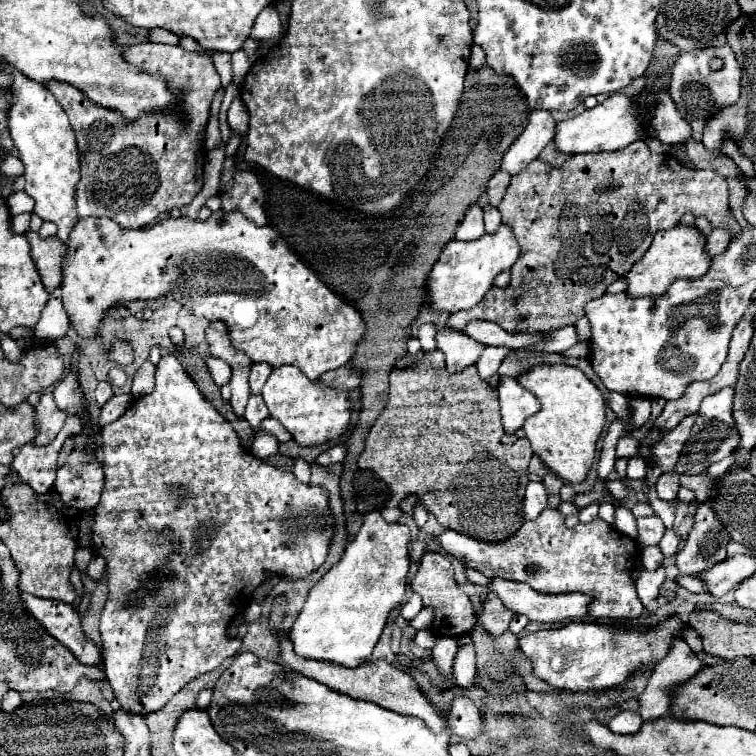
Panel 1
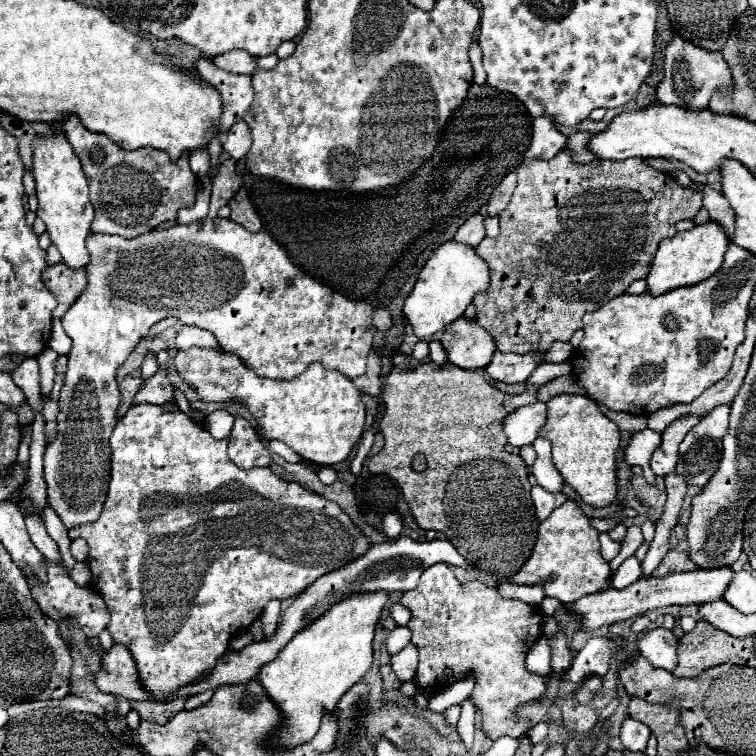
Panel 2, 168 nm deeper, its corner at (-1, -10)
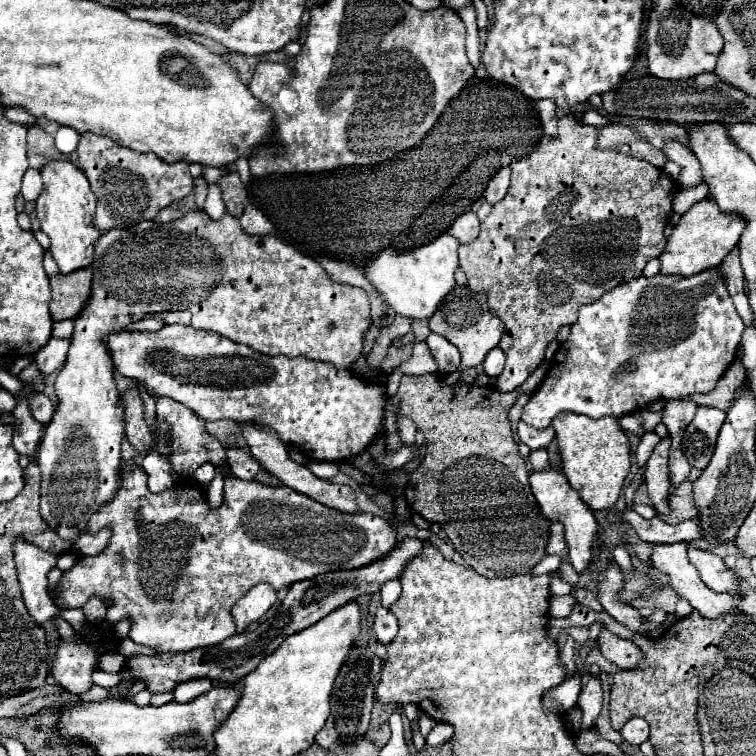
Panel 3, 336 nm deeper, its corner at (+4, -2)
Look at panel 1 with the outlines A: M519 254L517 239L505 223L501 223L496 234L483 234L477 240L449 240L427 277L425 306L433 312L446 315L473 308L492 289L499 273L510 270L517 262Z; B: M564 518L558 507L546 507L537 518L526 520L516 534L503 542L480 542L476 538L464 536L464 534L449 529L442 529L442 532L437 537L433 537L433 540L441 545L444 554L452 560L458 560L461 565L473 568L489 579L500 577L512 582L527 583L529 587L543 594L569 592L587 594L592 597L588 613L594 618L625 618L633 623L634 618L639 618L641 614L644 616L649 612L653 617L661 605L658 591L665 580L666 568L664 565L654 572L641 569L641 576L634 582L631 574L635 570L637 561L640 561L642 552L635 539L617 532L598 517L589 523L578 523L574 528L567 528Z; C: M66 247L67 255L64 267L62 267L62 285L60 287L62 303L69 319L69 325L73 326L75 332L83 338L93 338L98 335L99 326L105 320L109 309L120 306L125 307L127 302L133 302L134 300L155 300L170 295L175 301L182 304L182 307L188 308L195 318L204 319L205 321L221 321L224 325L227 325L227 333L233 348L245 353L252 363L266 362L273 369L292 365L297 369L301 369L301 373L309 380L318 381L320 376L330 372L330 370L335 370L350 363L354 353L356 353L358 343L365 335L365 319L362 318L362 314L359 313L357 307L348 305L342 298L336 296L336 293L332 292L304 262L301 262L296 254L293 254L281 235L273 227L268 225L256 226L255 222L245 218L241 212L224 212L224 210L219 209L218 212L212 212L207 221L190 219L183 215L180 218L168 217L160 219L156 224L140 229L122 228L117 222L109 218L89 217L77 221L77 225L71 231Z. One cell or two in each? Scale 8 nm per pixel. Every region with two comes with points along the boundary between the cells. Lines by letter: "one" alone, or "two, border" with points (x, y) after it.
A: one
B: two, border (634, 582), (637, 597), (645, 613)
C: one

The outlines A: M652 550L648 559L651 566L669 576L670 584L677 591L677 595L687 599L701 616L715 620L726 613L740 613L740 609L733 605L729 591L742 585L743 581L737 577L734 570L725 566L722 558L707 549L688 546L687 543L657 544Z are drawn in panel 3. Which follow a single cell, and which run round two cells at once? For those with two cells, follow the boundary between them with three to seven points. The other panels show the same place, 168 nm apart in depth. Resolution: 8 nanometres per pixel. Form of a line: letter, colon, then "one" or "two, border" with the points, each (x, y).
A: two, border (688, 546), (686, 556), (698, 575), (715, 591), (728, 593)

